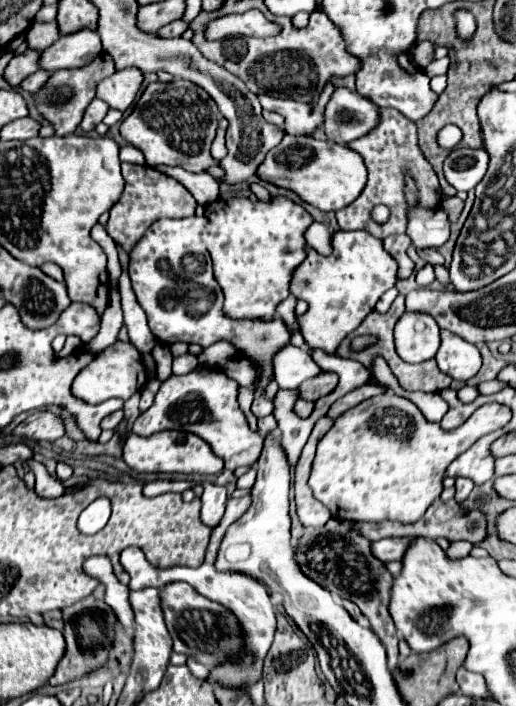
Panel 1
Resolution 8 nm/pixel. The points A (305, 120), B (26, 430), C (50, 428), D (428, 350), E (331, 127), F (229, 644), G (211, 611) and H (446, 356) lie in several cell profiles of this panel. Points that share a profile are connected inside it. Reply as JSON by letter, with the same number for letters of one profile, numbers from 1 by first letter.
{"A":1,"B":2,"C":2,"D":3,"E":4,"F":5,"G":5,"H":6}

